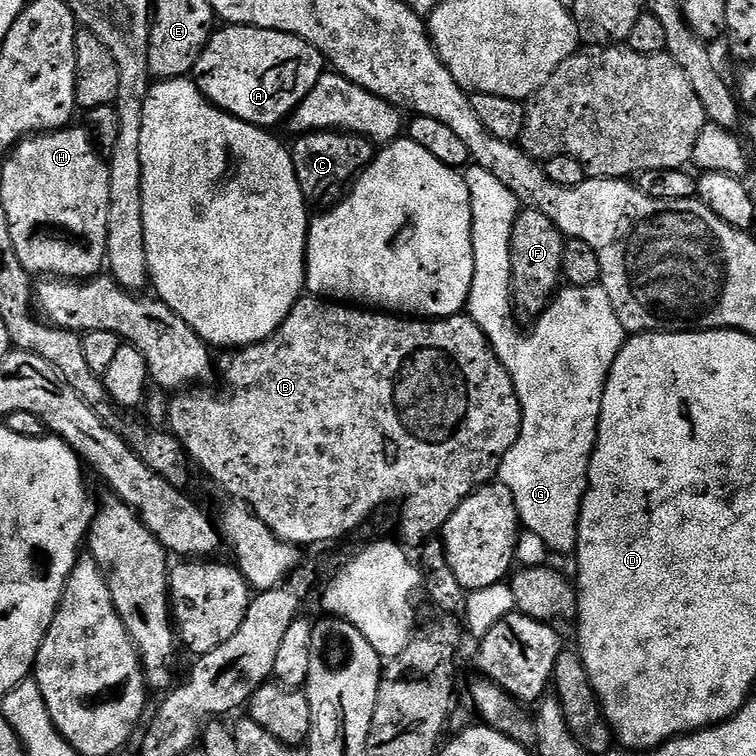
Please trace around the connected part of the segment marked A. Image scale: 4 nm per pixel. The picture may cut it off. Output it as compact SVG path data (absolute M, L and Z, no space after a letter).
M245 24L224 26L213 31L208 37L207 44L196 57L196 64L191 70L194 82L199 86L200 93L223 112L229 112L248 124L255 124L257 128L265 130L275 129L275 124L280 124L291 117L294 111L314 90L318 78L326 71L324 55L310 42L298 38L294 34L286 34L269 28L251 28Z

